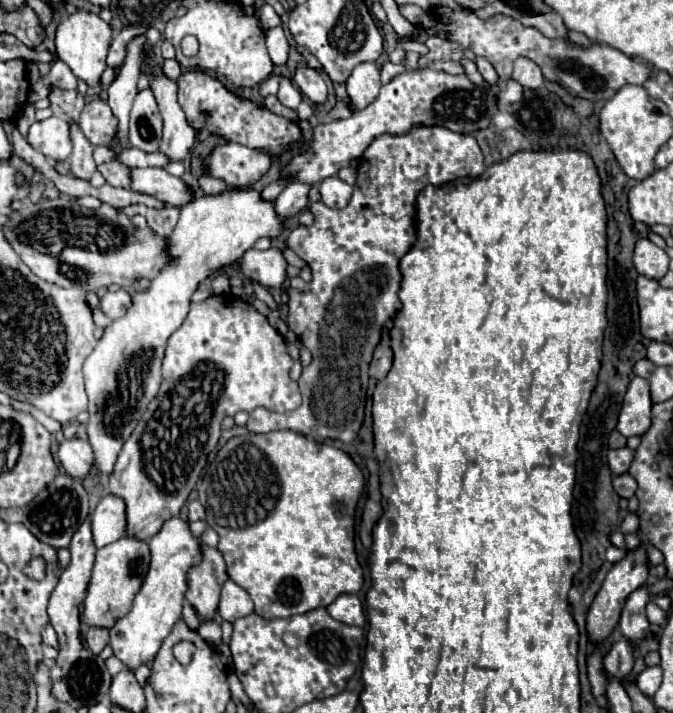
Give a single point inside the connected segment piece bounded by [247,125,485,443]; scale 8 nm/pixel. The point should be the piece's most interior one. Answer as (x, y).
(353, 253)

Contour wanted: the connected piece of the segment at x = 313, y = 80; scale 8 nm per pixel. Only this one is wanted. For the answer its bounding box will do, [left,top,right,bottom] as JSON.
[293,65,327,105]

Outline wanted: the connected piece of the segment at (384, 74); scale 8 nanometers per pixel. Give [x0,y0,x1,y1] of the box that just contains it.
[381,61,407,83]

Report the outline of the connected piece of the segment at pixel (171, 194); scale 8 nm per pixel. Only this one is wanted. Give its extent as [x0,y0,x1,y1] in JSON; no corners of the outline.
[131,167,191,205]

